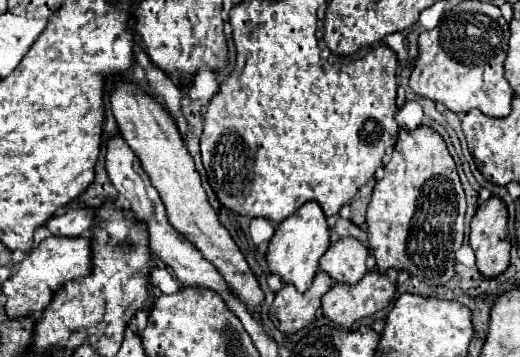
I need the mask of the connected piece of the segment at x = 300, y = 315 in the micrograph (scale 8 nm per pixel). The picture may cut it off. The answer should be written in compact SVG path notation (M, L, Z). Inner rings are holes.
M317 273L311 287L303 293L299 293L293 285L283 285L283 289L275 295L275 313L269 313L269 319L279 331L287 335L301 331L311 321L315 321L315 315L321 309L321 297L329 291L329 287L331 279L323 273Z

